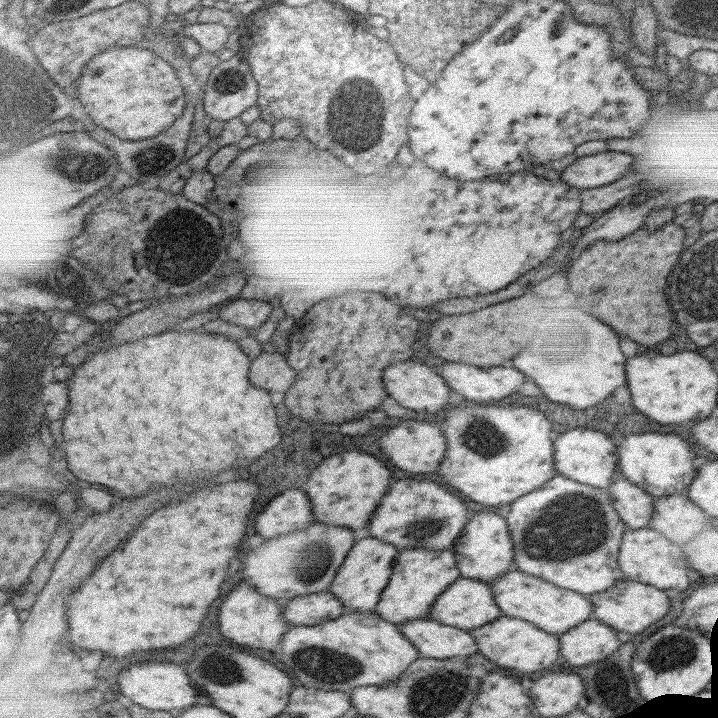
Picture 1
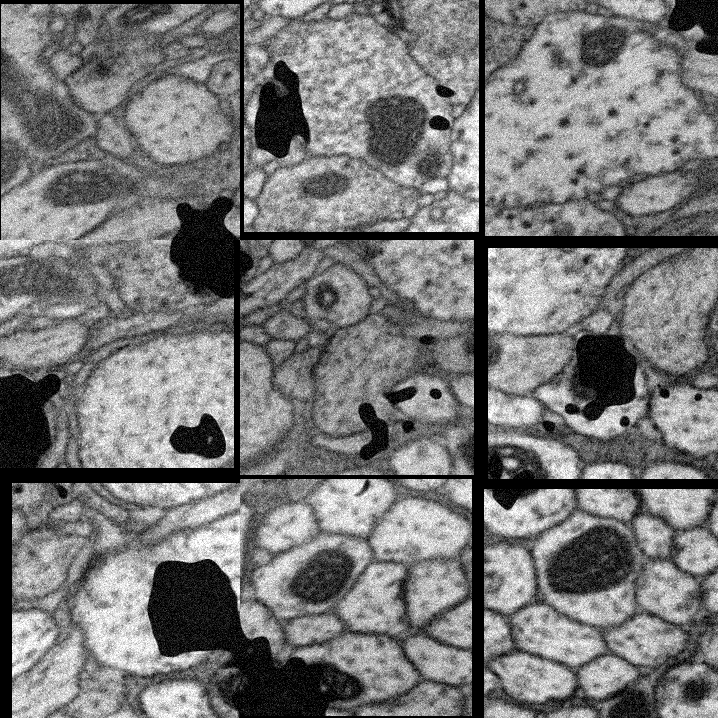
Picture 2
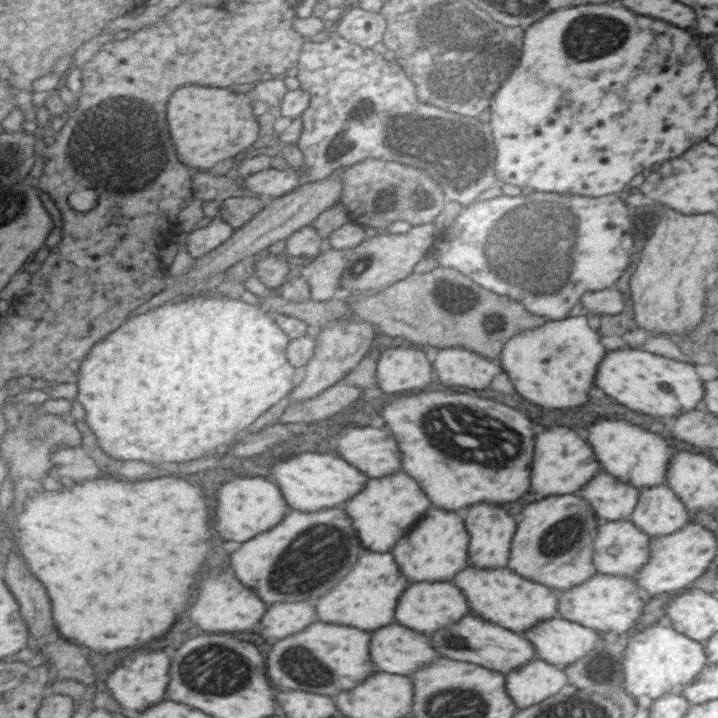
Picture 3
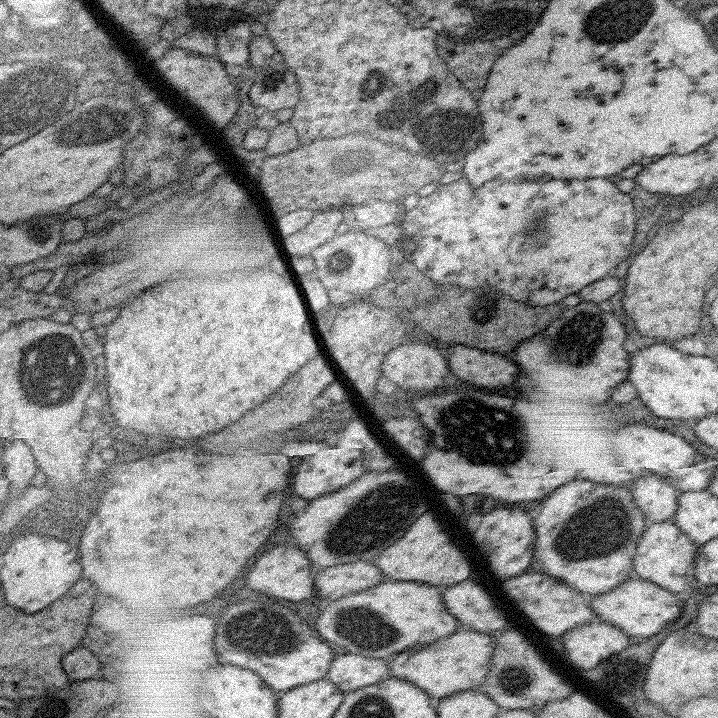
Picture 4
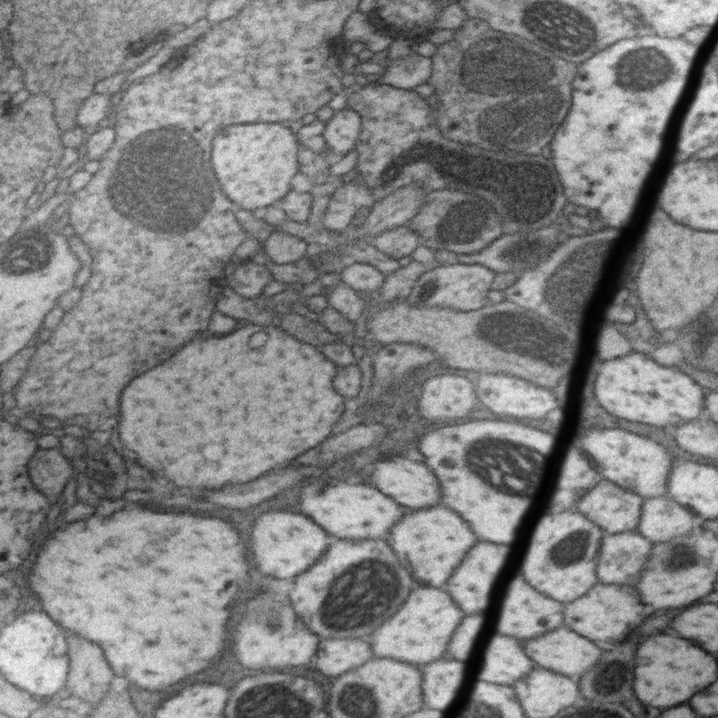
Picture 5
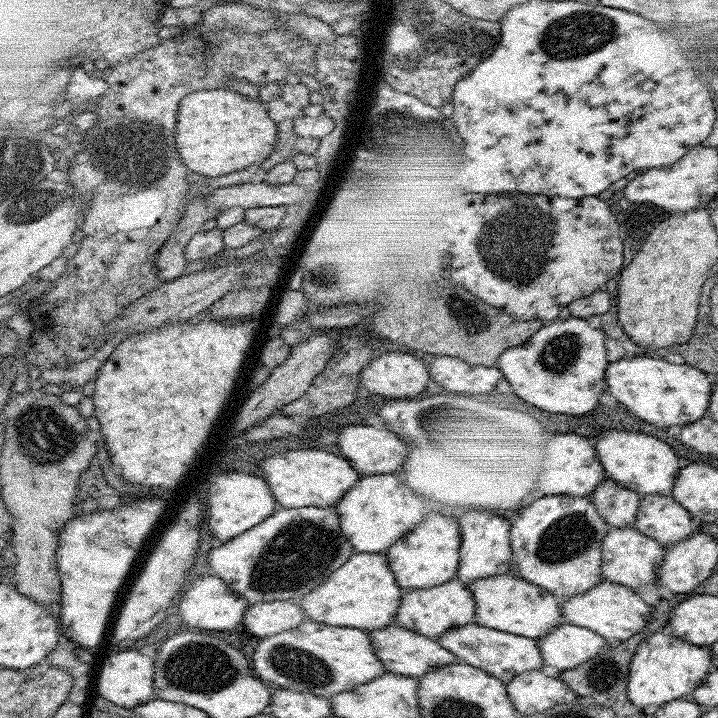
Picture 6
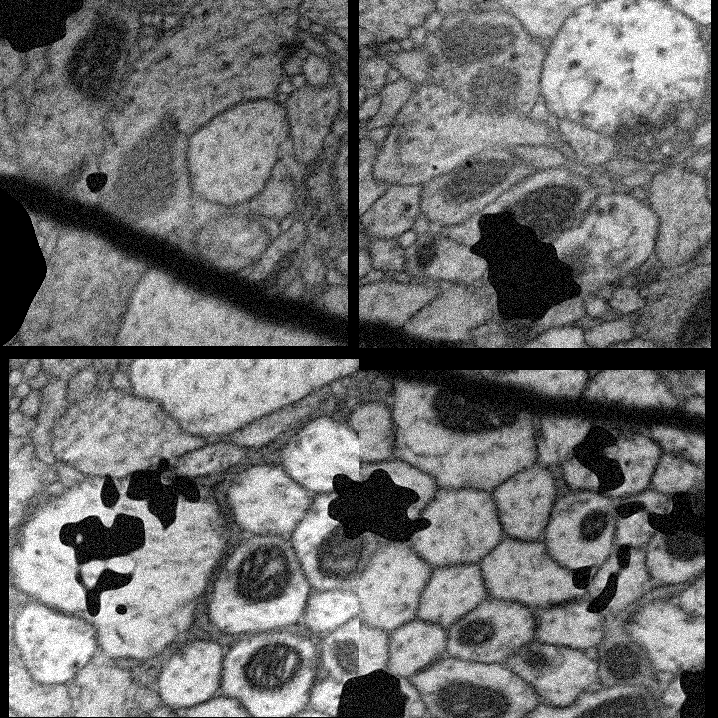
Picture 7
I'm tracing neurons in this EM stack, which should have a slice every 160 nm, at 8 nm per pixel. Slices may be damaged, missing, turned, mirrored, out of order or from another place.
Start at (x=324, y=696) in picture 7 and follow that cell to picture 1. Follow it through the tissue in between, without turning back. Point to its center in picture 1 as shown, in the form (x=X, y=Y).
(x=318, y=708)

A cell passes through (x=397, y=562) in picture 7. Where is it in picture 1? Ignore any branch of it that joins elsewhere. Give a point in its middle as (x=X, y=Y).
(x=369, y=570)

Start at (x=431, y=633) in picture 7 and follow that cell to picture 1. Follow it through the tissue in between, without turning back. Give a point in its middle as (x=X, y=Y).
(x=436, y=640)

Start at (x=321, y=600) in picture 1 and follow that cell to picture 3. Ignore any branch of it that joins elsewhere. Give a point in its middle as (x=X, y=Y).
(x=285, y=620)

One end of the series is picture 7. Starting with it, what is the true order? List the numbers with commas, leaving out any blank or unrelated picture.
7, 5, 3, 6, 4, 2, 1

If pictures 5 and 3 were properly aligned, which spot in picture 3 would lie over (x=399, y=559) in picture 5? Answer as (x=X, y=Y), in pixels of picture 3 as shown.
(x=343, y=519)

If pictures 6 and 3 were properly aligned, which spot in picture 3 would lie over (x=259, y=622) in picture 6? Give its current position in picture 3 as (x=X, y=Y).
(x=279, y=630)

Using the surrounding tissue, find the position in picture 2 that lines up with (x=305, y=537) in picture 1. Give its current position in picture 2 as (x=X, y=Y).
(x=323, y=559)

